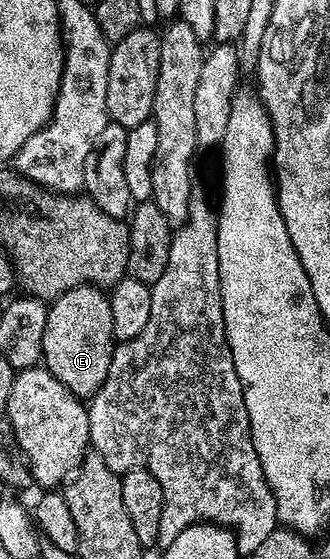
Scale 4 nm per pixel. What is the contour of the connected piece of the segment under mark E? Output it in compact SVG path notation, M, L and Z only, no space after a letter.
M81 284L49 301L46 313L48 322L44 322L42 347L44 366L73 396L77 396L83 402L89 401L91 396L98 393L100 386L104 386L104 378L108 378L108 366L112 366L112 354L116 347L109 295L92 284Z

